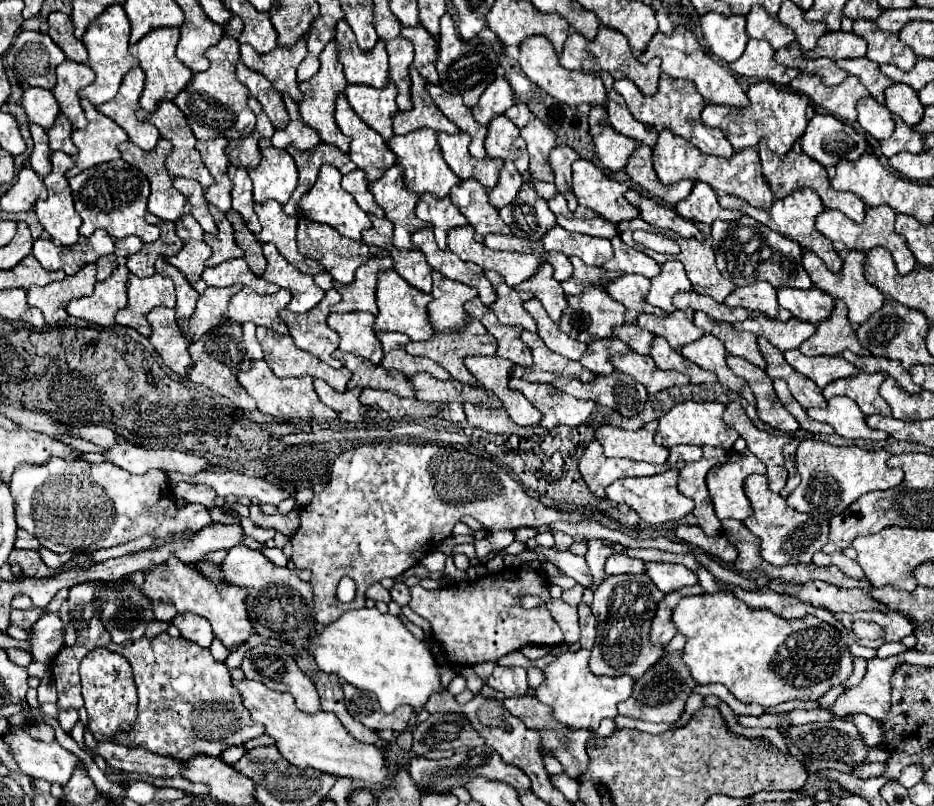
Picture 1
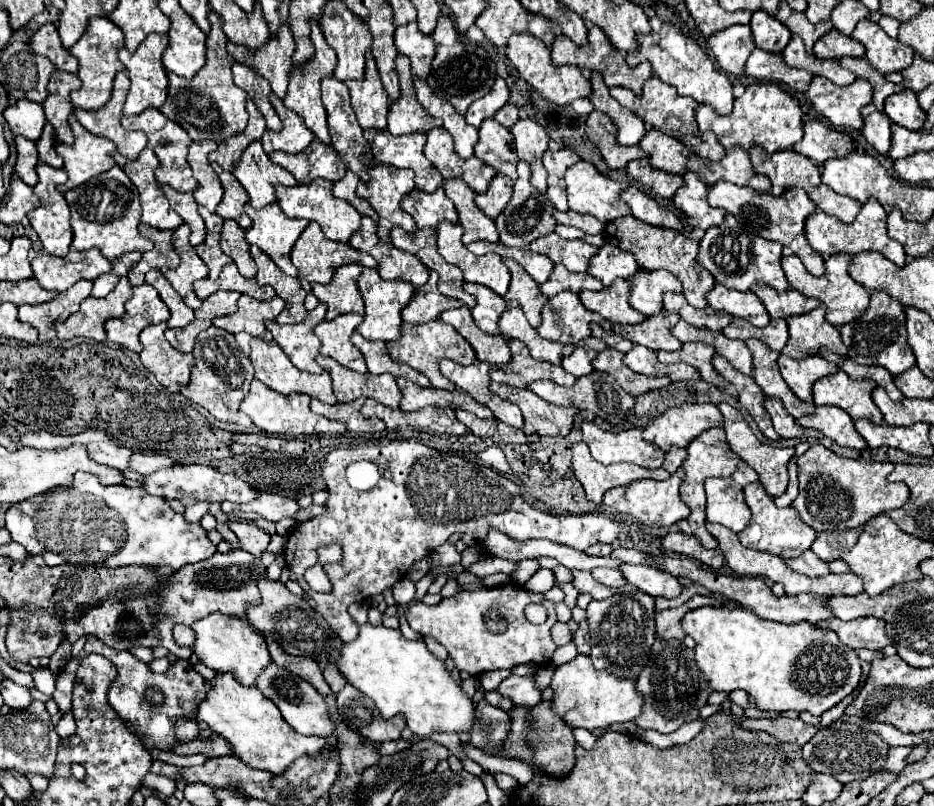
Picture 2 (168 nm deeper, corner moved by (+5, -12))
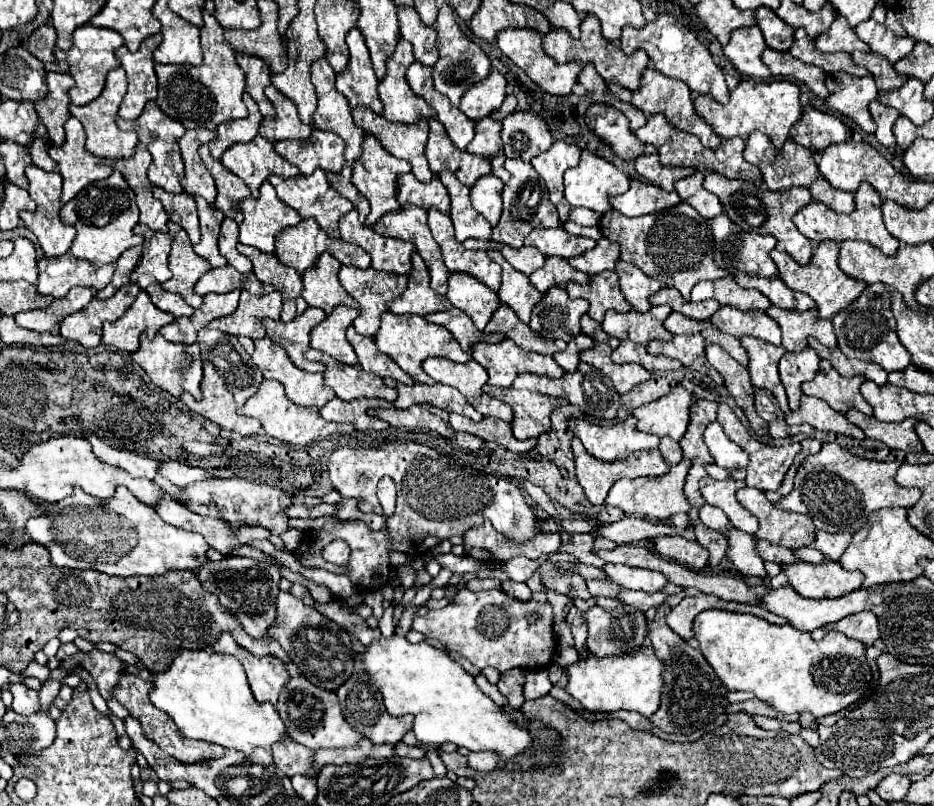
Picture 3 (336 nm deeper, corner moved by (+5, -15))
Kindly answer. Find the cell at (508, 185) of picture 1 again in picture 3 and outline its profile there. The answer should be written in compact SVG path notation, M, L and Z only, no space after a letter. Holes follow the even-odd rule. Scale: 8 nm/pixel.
M494 175L480 177L472 185L472 193L470 193L472 205L492 227L498 223L502 213L502 187L504 183Z

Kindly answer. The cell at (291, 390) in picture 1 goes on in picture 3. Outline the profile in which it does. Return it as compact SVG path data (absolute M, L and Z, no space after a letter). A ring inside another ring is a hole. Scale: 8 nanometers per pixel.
M264 381L262 387L258 389L258 393L254 397L250 397L244 405L244 413L248 417L256 417L262 421L266 435L276 437L288 445L308 445L316 439L328 437L332 433L342 433L346 425L340 423L328 423L320 417L318 407L300 407L296 403L292 403L286 393L284 393L284 385L278 381Z

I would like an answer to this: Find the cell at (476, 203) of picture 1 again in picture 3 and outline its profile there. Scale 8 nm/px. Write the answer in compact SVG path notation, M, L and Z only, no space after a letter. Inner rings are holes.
M442 171L440 177L450 193L450 219L454 223L456 239L490 239L492 227L482 215L478 215L478 211L474 211L470 203L470 187L462 185L452 171Z

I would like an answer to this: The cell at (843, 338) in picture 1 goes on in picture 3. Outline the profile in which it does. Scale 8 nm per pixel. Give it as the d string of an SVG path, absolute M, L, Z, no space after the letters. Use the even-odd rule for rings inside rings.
M768 307L766 311L782 329L782 345L786 351L798 353L802 351L808 343L806 339L812 335L816 337L822 345L826 347L836 347L836 335L832 329L832 321L820 319L816 309L808 311L790 311L782 307Z

